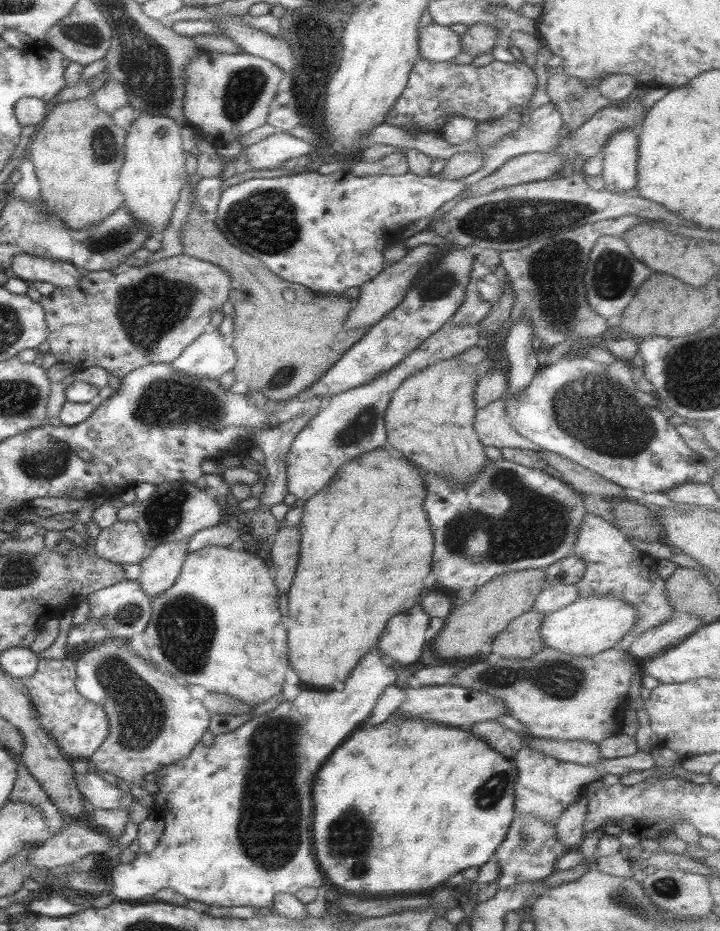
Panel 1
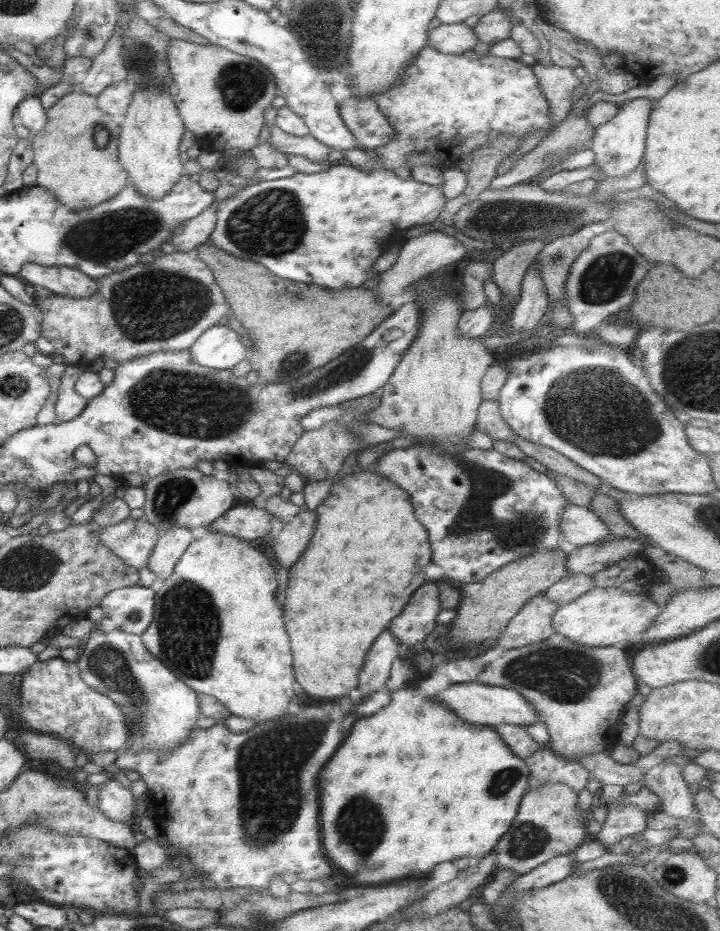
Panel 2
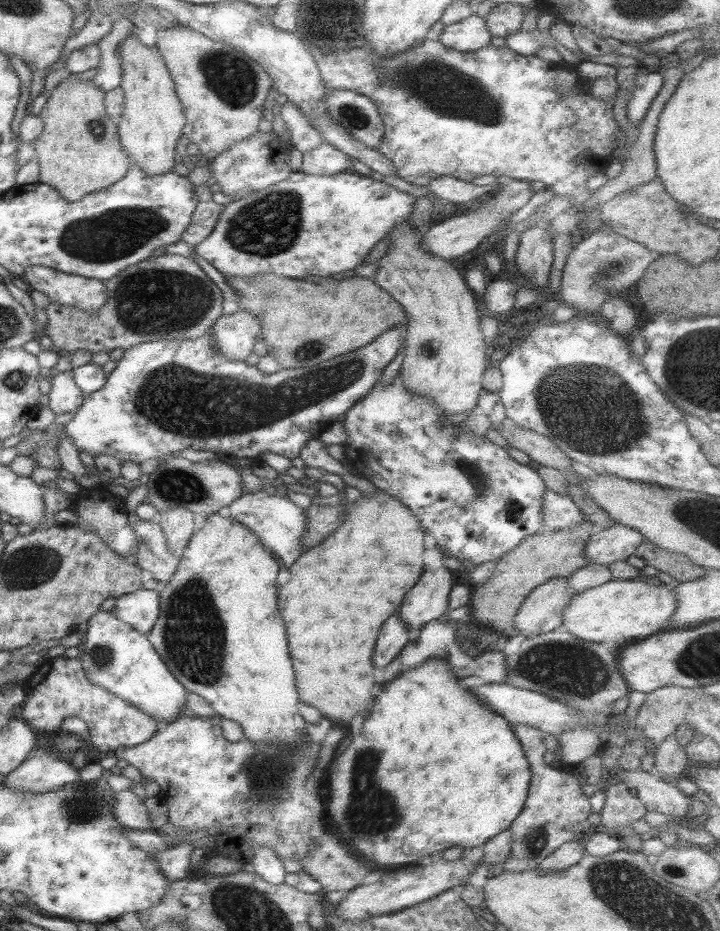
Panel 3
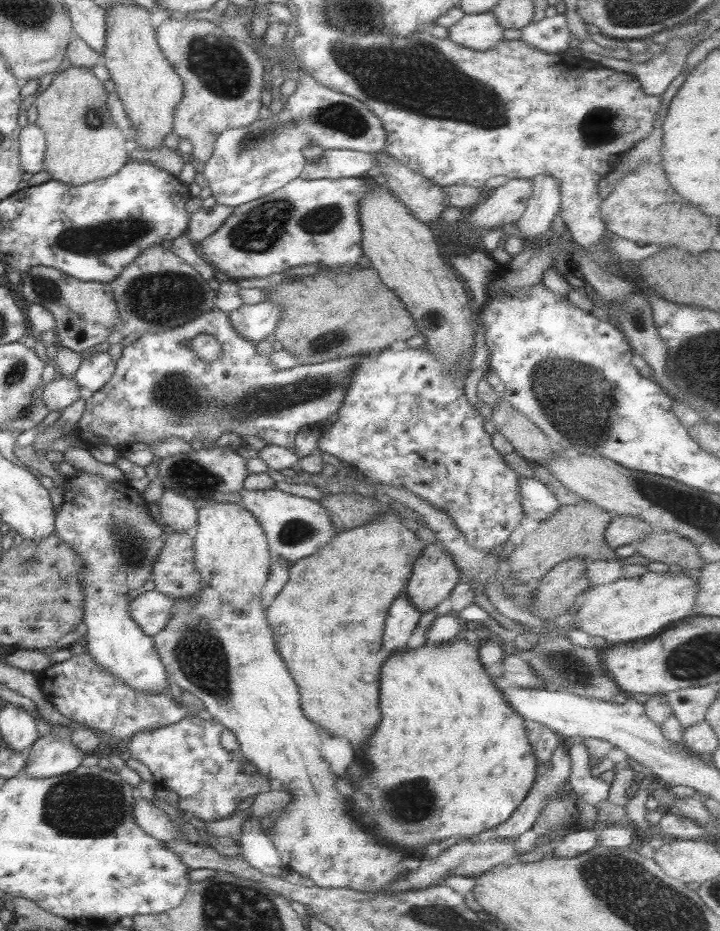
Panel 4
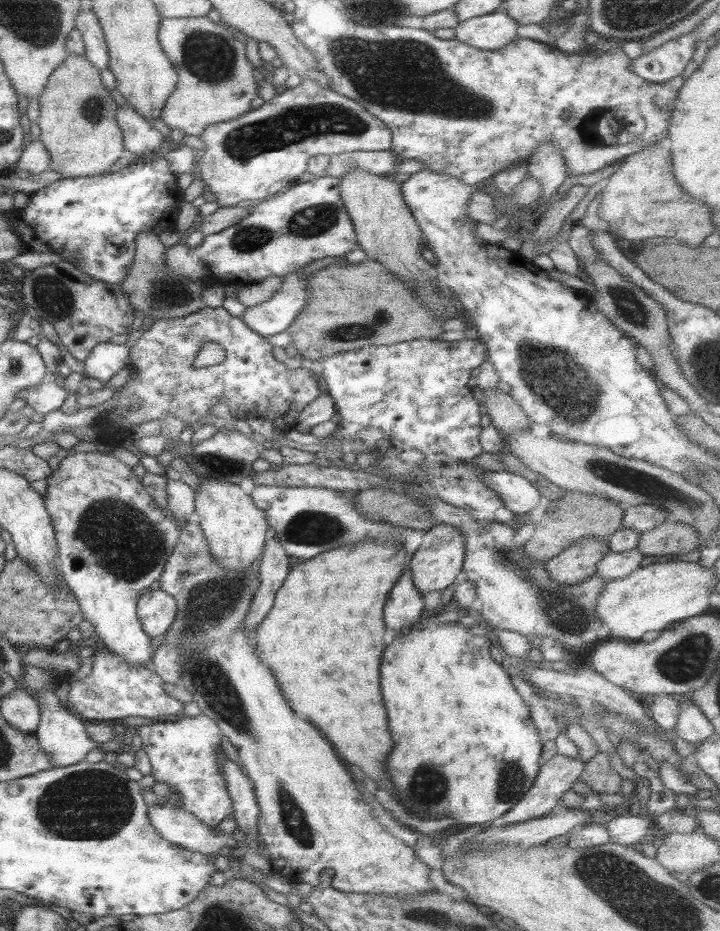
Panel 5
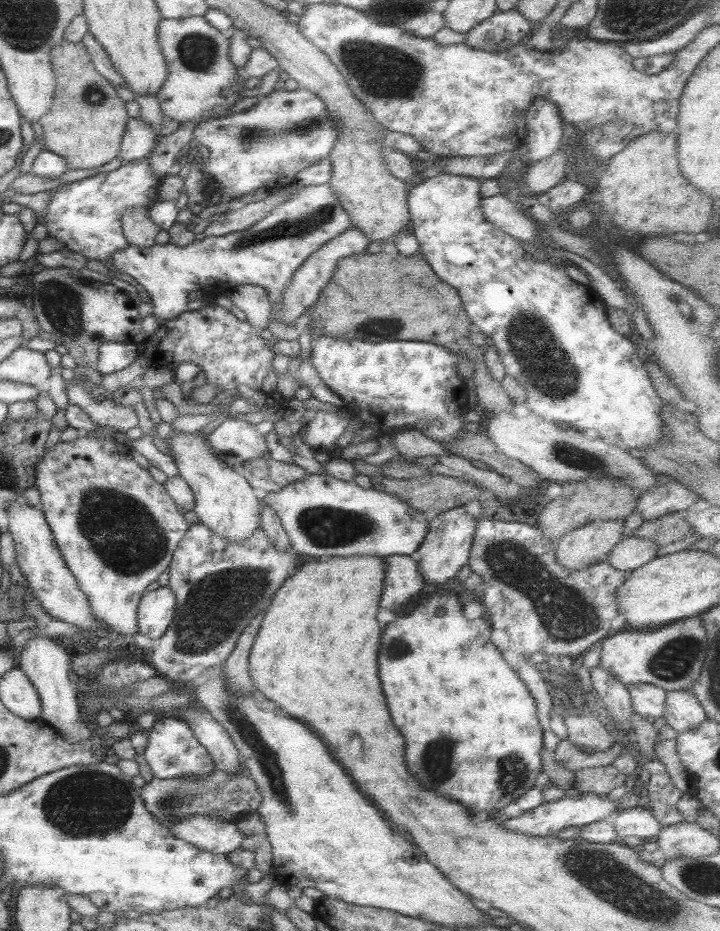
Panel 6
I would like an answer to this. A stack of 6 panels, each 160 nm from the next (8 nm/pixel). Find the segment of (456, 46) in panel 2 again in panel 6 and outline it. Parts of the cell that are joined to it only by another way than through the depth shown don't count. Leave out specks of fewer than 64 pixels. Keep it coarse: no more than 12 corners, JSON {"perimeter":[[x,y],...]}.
{"perimeter":[[514,9],[497,11],[464,34],[467,46],[498,53],[534,27]]}

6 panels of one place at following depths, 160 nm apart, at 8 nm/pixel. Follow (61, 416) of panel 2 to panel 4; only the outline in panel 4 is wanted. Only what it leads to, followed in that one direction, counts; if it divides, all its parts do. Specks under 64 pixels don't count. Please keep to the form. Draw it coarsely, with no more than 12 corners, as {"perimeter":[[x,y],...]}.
{"perimeter":[[56,376],[45,383],[40,398],[53,412],[80,397],[73,379]]}

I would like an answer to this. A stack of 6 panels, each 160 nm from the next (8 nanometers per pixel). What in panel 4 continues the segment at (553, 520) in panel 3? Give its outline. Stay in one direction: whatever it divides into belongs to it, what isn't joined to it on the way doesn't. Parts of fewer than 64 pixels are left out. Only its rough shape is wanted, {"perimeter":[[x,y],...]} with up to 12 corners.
{"perimeter":[[519,477],[521,510],[541,521],[559,509],[553,493]]}

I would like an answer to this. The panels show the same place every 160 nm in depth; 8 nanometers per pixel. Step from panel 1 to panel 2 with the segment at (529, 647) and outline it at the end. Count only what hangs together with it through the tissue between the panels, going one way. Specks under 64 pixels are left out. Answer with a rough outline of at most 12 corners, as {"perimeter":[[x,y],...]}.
{"perimeter":[[544,593],[509,619],[495,645],[508,651],[549,638],[557,607]]}

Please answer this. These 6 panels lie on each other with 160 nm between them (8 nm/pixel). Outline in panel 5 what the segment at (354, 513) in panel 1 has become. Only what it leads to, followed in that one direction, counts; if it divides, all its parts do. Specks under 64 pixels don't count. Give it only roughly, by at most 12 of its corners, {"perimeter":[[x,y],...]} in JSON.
{"perimeter":[[404,545],[288,571],[250,636],[293,712],[377,788],[381,612]]}

